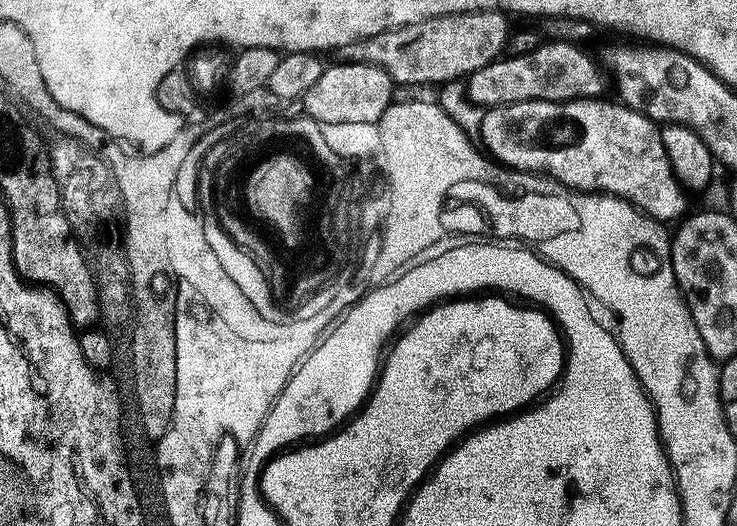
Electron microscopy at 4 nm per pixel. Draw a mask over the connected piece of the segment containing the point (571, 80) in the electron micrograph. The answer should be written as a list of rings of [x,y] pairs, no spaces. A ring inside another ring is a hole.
[[[551,41],[540,44],[534,50],[492,60],[470,73],[466,78],[469,98],[480,110],[487,110],[522,101],[593,99],[603,93],[601,67],[579,45]]]

